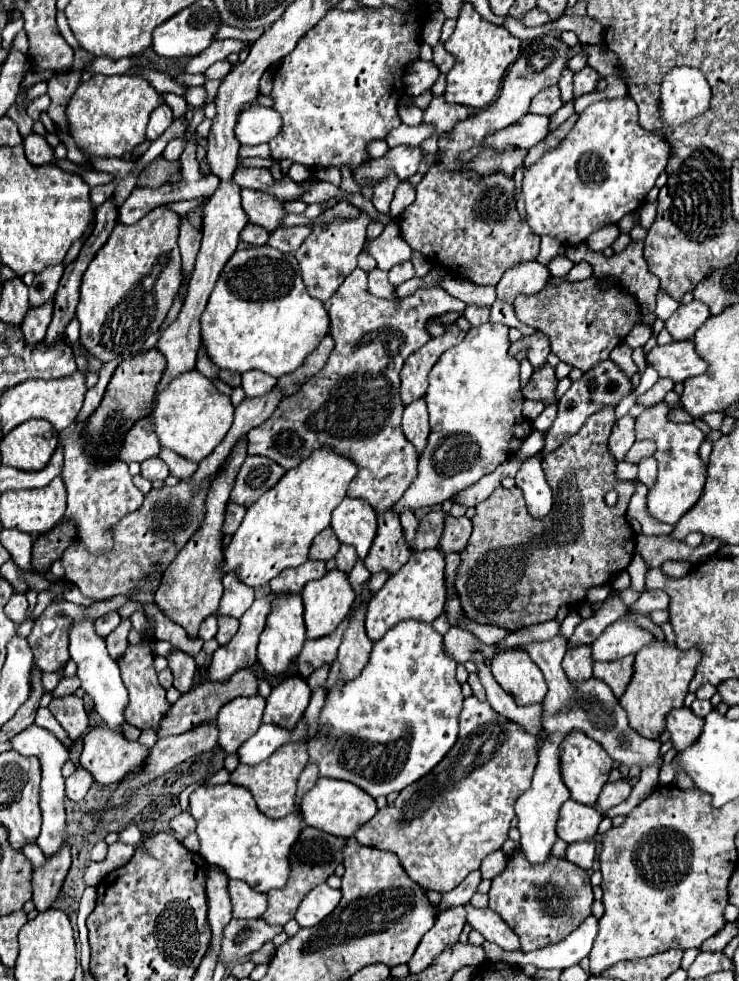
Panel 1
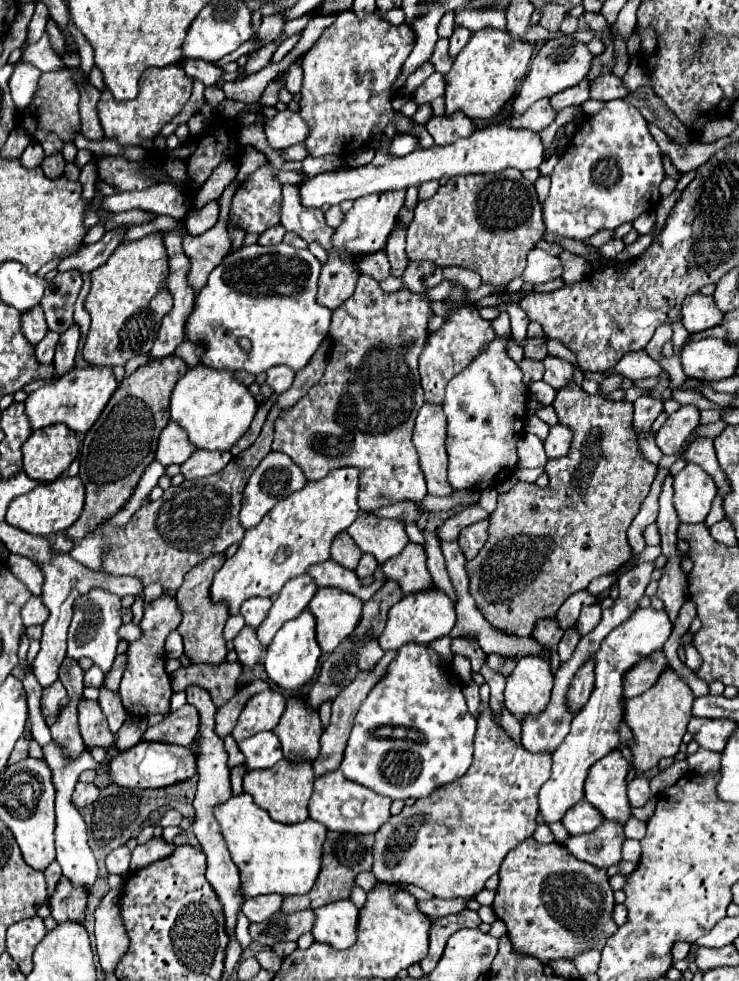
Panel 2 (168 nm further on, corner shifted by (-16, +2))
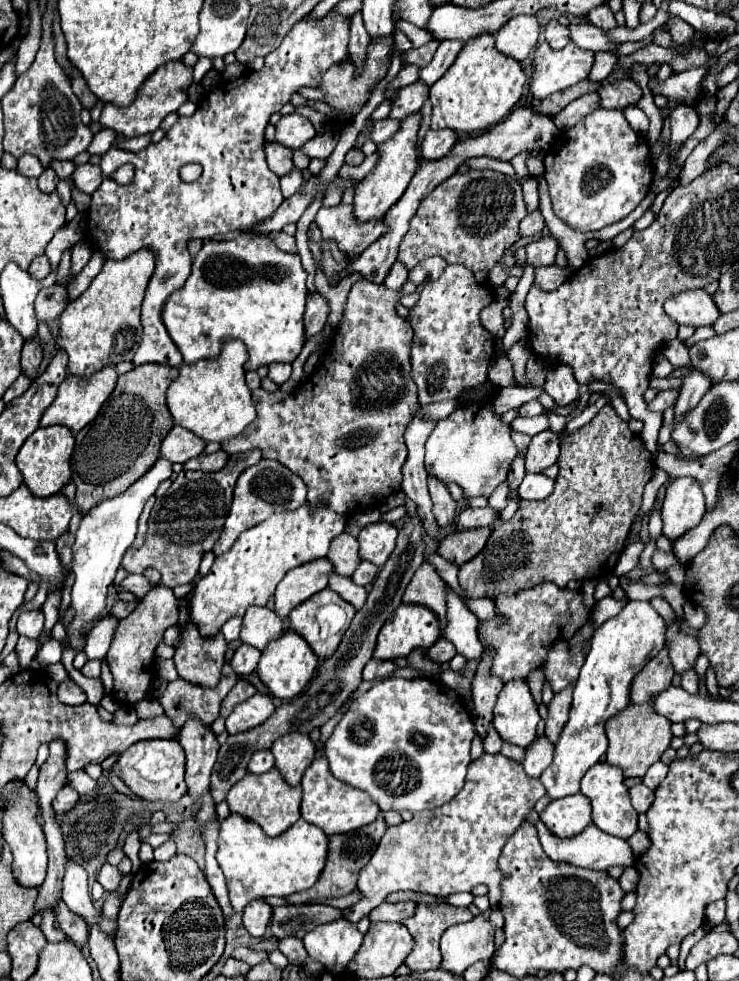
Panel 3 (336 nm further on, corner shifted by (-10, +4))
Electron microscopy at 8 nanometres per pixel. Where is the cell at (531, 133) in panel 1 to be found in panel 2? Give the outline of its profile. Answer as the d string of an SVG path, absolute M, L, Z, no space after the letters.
M492 124L444 148L440 146L418 148L406 156L390 156L384 152L376 152L374 160L366 166L318 174L300 186L300 198L304 206L320 208L322 204L334 206L340 204L342 200L356 200L368 194L408 190L410 186L418 186L428 180L440 180L444 176L450 178L458 174L486 174L486 172L500 172L504 168L528 170L528 168L538 168L540 164L542 164L540 132L528 132L512 128L508 124Z

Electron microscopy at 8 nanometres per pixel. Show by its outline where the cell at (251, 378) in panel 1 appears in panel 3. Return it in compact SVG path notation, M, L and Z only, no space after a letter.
M276 362L276 364L270 364L268 378L270 378L270 380L274 380L274 382L280 386L280 384L284 384L284 382L290 378L290 372L292 372L292 364Z

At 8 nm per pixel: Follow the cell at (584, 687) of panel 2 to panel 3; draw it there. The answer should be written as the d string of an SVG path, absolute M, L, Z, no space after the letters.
M572 684L568 688L564 688L562 692L558 692L550 706L548 706L548 718L546 718L546 738L556 744L560 738L560 732L564 728L564 724L568 722L568 712L570 712L570 702L572 702Z

